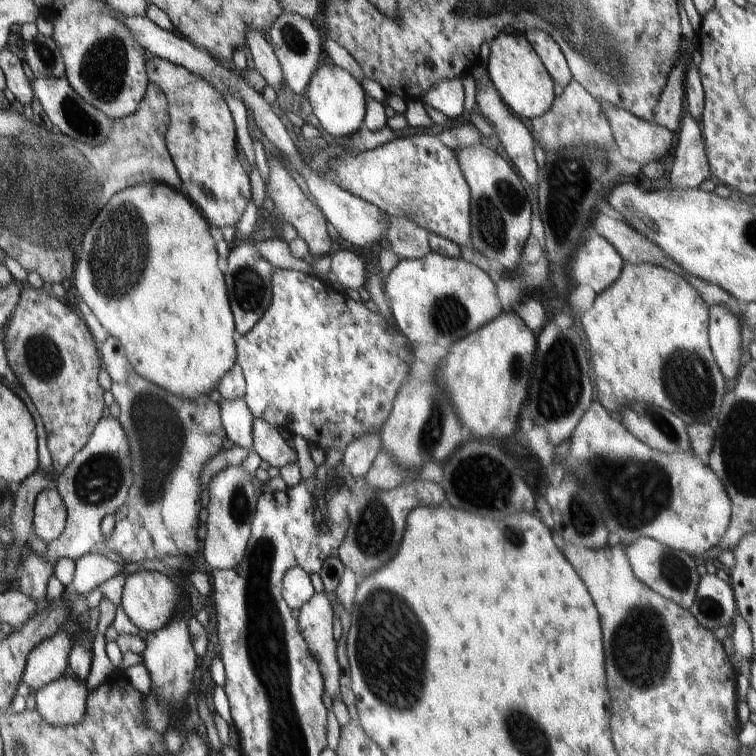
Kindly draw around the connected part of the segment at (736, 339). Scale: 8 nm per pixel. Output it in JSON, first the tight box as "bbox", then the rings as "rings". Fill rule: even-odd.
{"bbox":[708,304,740,385],"rings":[[[722,304],[710,307],[709,318],[708,336],[714,360],[722,376],[732,385],[740,370],[740,321]]]}

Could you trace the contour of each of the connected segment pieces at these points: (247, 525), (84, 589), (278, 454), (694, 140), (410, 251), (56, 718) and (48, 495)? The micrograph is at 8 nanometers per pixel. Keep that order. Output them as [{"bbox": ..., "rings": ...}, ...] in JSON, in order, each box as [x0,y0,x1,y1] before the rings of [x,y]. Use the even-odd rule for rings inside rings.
[{"bbox":[204,464,259,570],"rings":[[[242,464],[220,470],[208,485],[209,504],[204,539],[204,558],[216,570],[236,568],[242,562],[251,537],[251,524],[256,512],[259,490],[254,485],[254,475]]]},{"bbox":[71,551,124,595],"rings":[[[94,551],[75,560],[75,571],[71,590],[80,595],[90,594],[92,590],[107,580],[124,572],[124,565],[108,560],[104,554]]]},{"bbox":[252,418,298,469],"rings":[[[254,418],[252,424],[253,450],[262,460],[266,460],[270,467],[278,469],[288,464],[296,464],[298,456],[296,449],[290,448],[287,440],[277,431],[277,427]]]},{"bbox":[670,108,713,189],"rings":[[[686,108],[678,130],[678,145],[673,153],[670,185],[674,188],[698,189],[704,180],[713,178],[706,158],[701,125],[696,124]]]},{"bbox":[385,217,431,259],"rings":[[[390,217],[385,244],[399,259],[419,259],[431,251],[428,240],[430,233],[414,224],[410,218]]]},{"bbox":[33,674,89,726],"rings":[[[72,674],[39,688],[33,695],[38,714],[52,726],[74,726],[86,714],[89,695],[86,683]]]},{"bbox":[33,488,67,542],"rings":[[[55,488],[40,491],[33,510],[33,524],[36,534],[45,542],[58,540],[65,529],[67,508]]]}]

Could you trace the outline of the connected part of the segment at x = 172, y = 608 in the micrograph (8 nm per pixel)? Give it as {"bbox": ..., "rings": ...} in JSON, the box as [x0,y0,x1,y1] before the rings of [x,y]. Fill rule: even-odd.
{"bbox":[121,571,188,632],"rings":[[[139,571],[126,576],[121,596],[122,610],[126,616],[144,632],[156,632],[176,616],[180,602],[188,599],[185,591],[178,590],[176,582],[158,571]]]}

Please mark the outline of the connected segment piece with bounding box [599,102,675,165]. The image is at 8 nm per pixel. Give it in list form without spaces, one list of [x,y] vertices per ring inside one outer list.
[[[599,104],[612,128],[619,157],[645,165],[652,161],[664,161],[666,154],[672,151],[675,134],[668,128],[640,120],[623,108],[614,108],[612,104]]]

